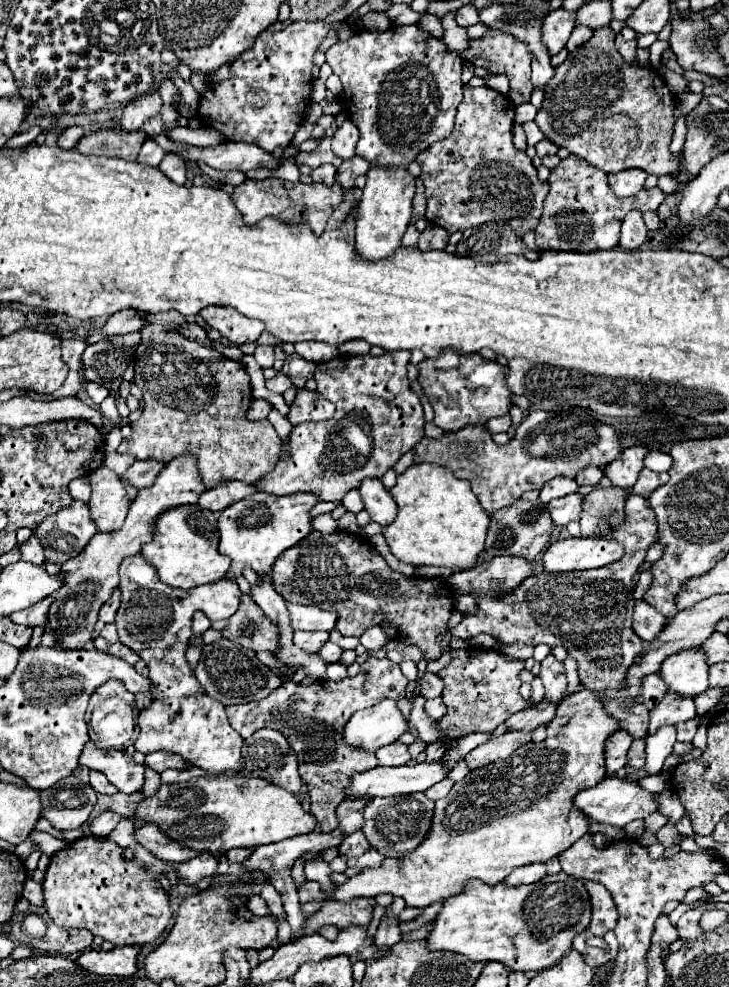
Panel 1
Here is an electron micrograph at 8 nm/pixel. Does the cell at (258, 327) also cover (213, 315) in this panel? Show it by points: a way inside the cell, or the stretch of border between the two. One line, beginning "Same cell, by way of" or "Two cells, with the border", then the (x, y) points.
Same cell, by way of (228, 317)

